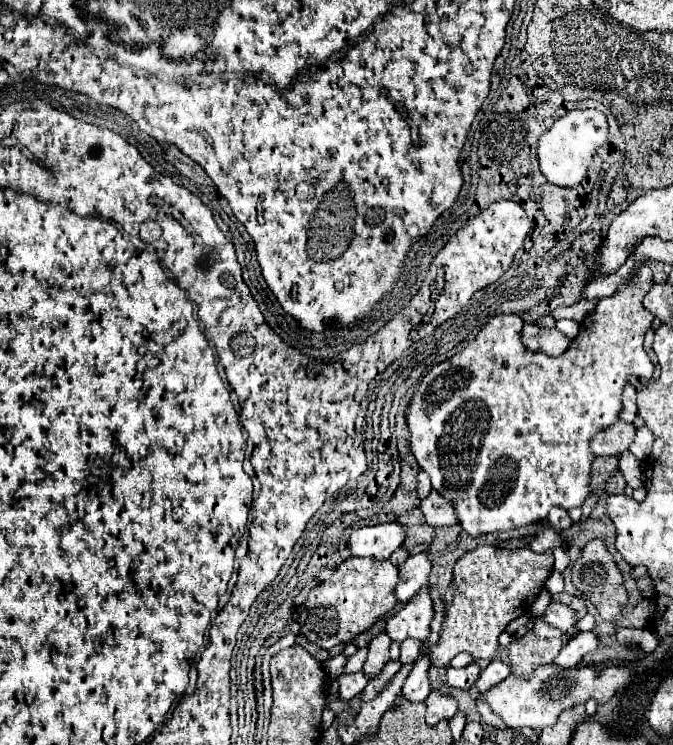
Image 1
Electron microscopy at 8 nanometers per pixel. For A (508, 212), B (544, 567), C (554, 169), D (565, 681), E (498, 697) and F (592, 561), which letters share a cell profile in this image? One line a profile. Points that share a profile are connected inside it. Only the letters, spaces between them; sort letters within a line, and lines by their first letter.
A
B
C
D E
F

